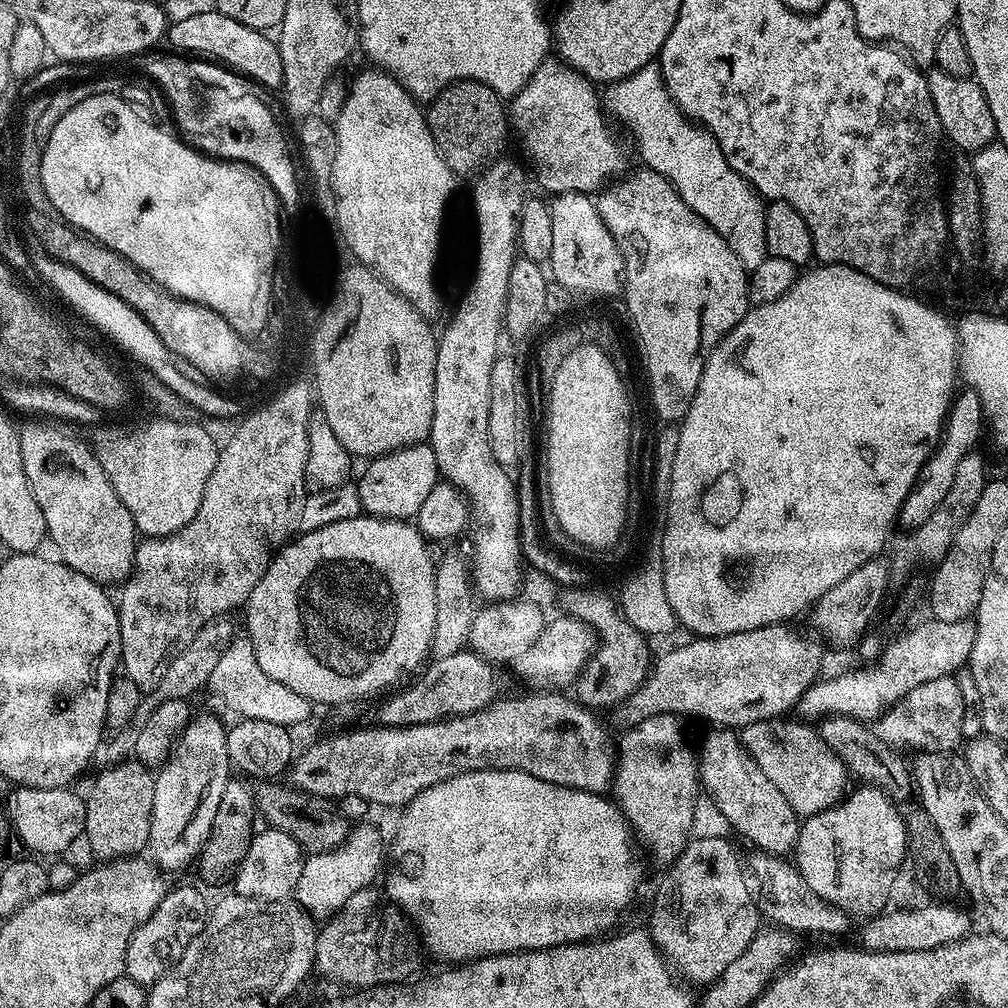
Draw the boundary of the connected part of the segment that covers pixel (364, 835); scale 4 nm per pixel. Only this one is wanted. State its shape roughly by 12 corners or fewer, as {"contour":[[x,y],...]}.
{"contour":[[357,823],[305,859],[294,894],[317,921],[335,916],[386,864],[386,836]]}

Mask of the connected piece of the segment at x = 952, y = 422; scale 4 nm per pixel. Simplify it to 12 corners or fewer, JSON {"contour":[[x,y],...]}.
{"contour":[[964,388],[949,405],[939,443],[899,511],[913,532],[950,490],[977,447],[984,412]]}

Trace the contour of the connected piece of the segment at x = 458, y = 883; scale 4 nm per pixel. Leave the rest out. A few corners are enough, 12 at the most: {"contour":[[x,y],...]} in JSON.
{"contour":[[463,772],[403,805],[387,899],[459,966],[599,937],[607,795]]}

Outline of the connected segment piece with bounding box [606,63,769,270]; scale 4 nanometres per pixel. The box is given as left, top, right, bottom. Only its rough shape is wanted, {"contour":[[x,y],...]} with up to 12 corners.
{"contour":[[659,67],[609,83],[643,167],[749,270],[769,256],[765,201]]}

